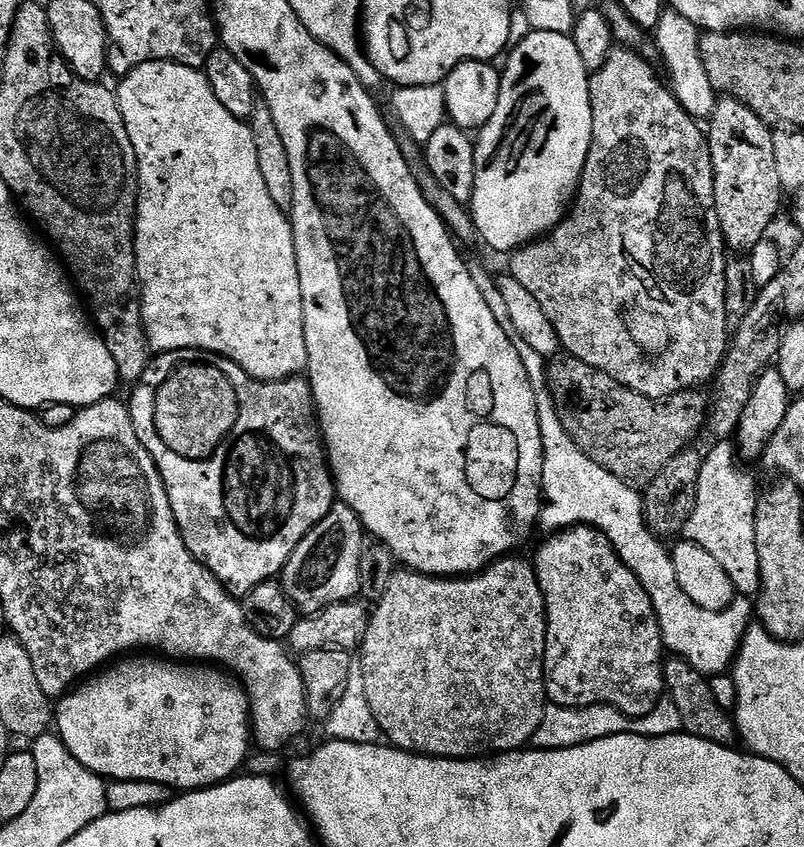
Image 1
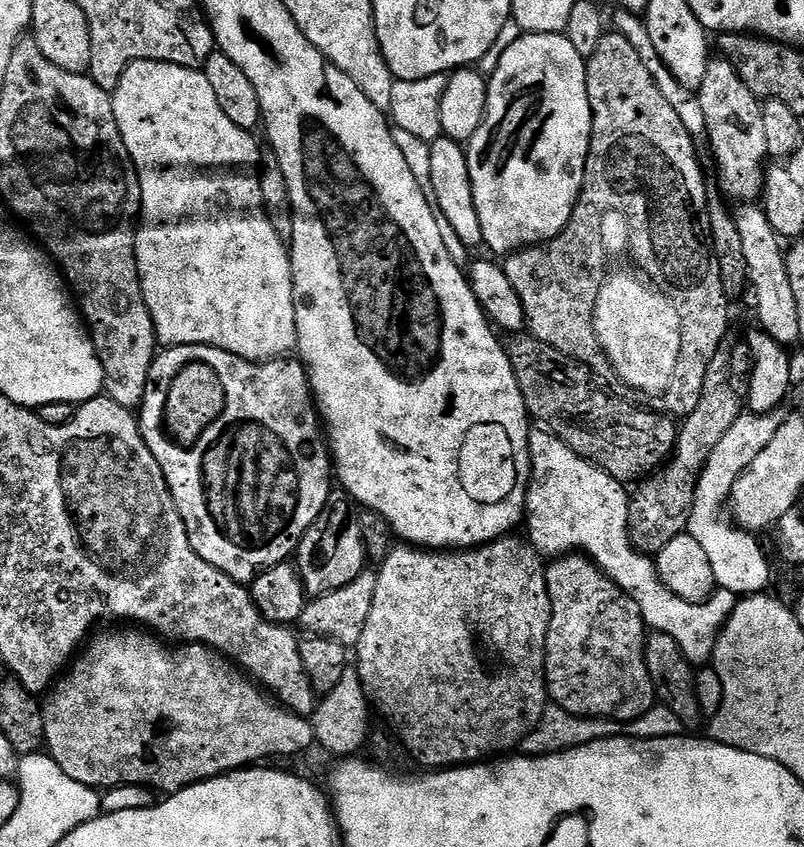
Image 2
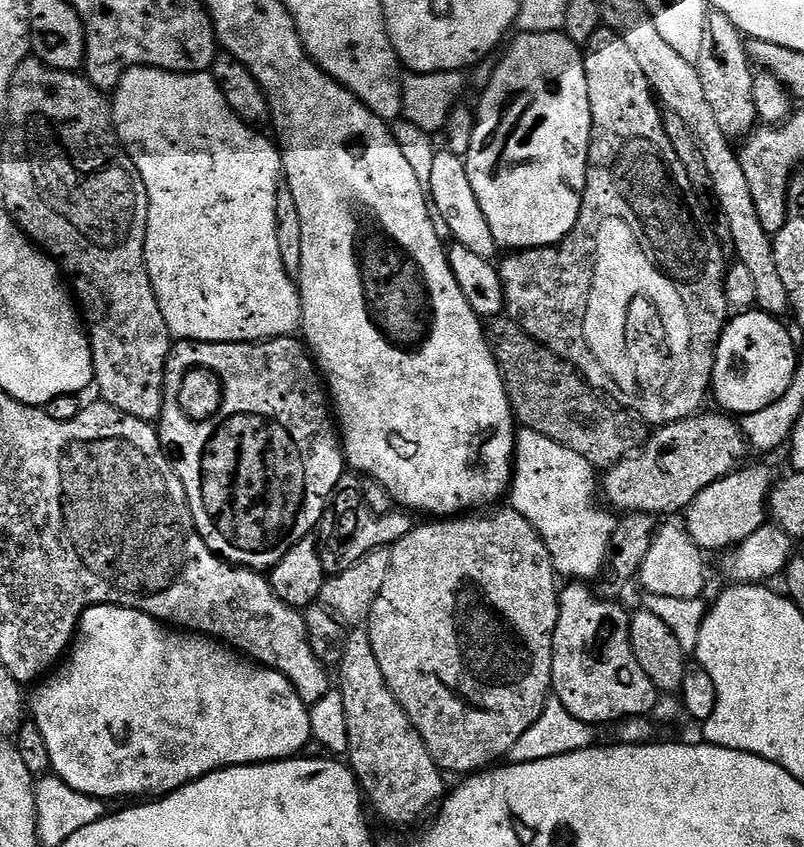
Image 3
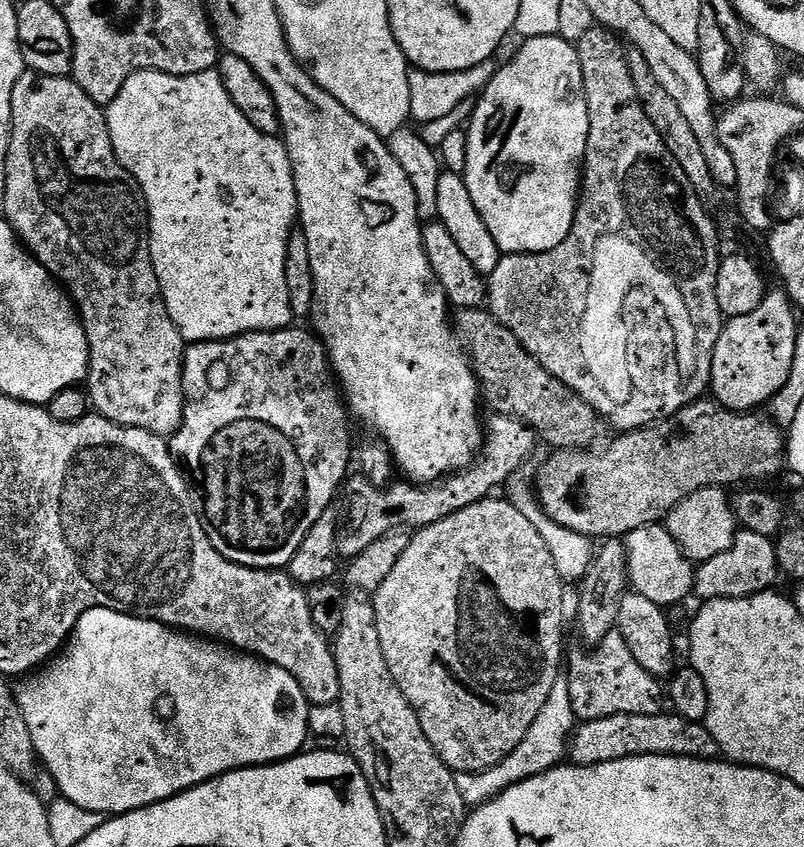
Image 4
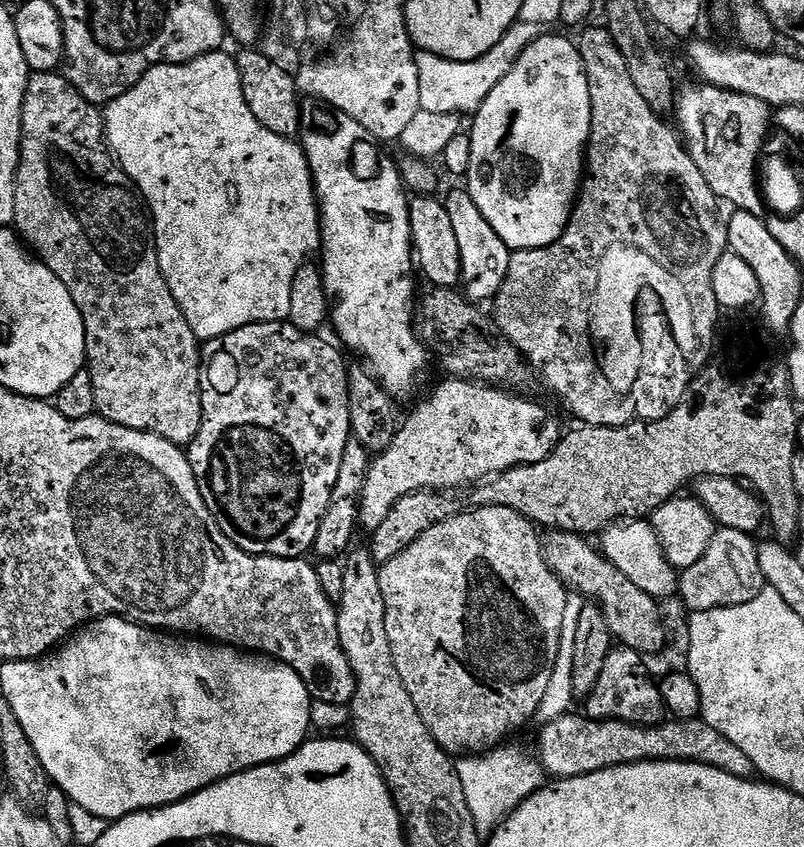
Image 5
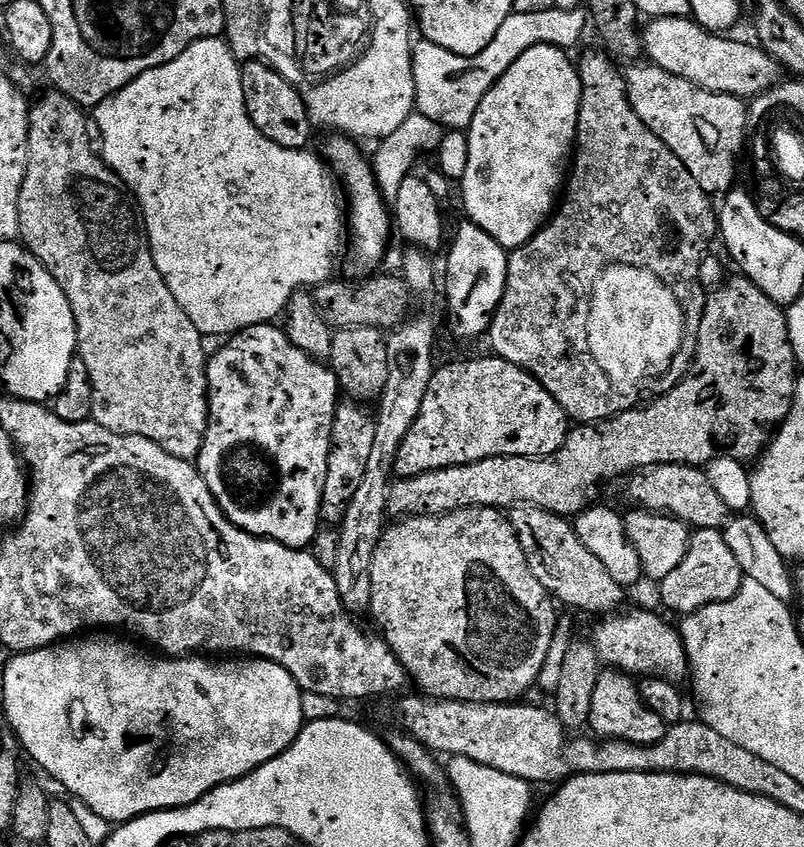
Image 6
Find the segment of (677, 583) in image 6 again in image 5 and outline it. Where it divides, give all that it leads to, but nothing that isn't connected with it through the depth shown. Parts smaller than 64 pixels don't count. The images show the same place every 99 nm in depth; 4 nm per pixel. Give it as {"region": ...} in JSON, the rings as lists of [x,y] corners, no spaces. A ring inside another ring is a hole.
{"region":[[[717,527],[710,546],[706,546],[706,554],[678,576],[678,600],[688,607],[689,613],[742,606],[758,598],[766,585],[762,568],[758,566],[758,544],[752,540],[755,539],[747,532]]]}

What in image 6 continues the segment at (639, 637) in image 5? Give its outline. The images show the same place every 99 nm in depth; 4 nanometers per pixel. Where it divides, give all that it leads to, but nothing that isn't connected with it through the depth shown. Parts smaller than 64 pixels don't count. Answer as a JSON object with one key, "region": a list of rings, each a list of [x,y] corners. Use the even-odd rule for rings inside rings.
{"region":[[[518,508],[511,513],[512,525],[520,535],[520,545],[534,570],[534,578],[542,582],[544,589],[561,605],[577,608],[580,612],[593,612],[596,618],[616,614],[625,607],[625,585],[614,580],[610,570],[590,554],[590,550],[578,538],[571,519],[547,512],[541,508]]]}

